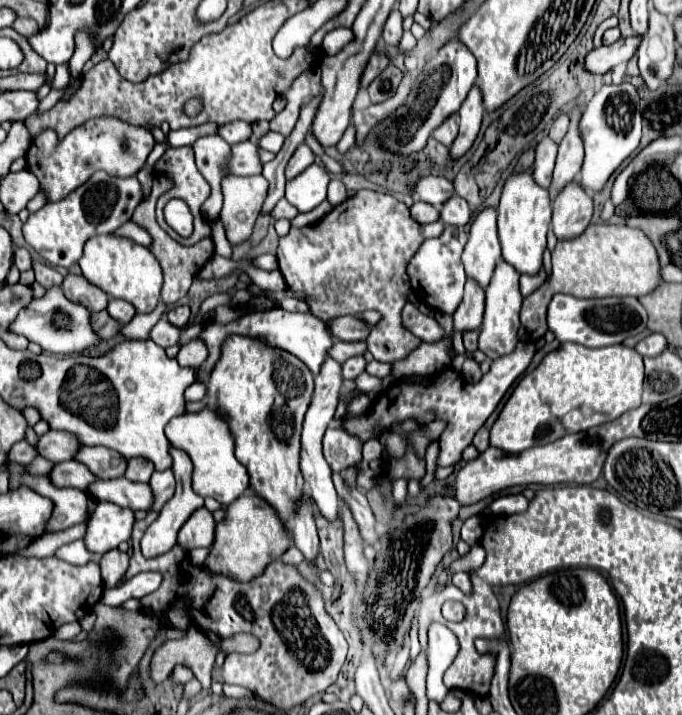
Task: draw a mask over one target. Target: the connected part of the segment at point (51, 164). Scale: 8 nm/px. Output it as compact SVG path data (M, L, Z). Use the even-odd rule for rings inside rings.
M99 116L77 126L65 136L65 140L57 140L57 134L51 128L39 132L33 136L25 160L27 170L33 172L41 184L39 192L45 194L49 202L57 202L85 184L99 170L115 178L135 176L147 164L153 146L155 140L147 128L127 124L115 116Z

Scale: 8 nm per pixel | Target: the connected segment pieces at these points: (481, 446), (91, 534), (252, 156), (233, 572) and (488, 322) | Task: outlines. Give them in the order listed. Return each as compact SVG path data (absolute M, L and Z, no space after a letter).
M491 422L483 424L483 426L479 428L479 432L475 434L475 438L473 438L473 446L475 446L479 452L483 452L483 450L489 446L489 430L491 430Z
M99 502L89 528L85 534L85 544L91 552L105 554L117 548L121 542L129 542L135 524L135 512L121 508L113 502Z
M251 140L231 146L231 160L227 168L231 174L253 176L253 174L261 174L261 168L263 164L259 160L259 150Z
M247 490L233 504L229 504L225 520L217 524L215 544L211 546L211 554L205 560L205 566L237 582L249 582L261 576L271 562L279 560L289 546L291 546L291 528L283 524L283 520L269 502L265 502L255 492Z
M499 262L493 274L493 280L489 284L489 288L485 290L485 320L481 324L481 332L479 332L479 350L489 358L489 360L497 360L501 356L507 356L509 352L513 352L517 348L517 330L521 326L519 322L519 310L521 310L521 300L523 296L519 294L519 276L517 272L513 272L513 268L505 262Z

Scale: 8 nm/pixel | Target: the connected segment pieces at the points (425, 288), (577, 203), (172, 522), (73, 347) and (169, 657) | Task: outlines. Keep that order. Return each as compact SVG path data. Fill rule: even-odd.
M445 226L443 234L437 238L429 238L421 244L413 260L409 262L409 276L411 276L411 288L413 294L429 304L435 310L443 310L447 314L453 314L457 304L461 302L463 296L463 286L465 286L465 272L461 264L461 252L467 244L467 232L457 226Z
M577 182L565 186L565 190L553 202L551 228L557 240L573 240L585 232L593 216L593 198L579 188Z
M171 448L171 456L173 456L173 472L175 472L175 480L177 480L177 490L175 490L175 496L163 506L163 510L159 512L159 518L147 528L145 536L141 538L141 550L143 550L143 556L145 558L155 558L155 556L161 556L165 552L169 552L175 544L177 544L177 532L179 528L187 522L187 518L203 506L203 498L199 494L193 492L191 488L191 476L193 476L193 462L189 458L189 454L185 450L179 450L179 448Z
M51 288L43 298L35 298L33 304L19 312L17 320L11 324L11 330L23 334L31 342L37 342L45 352L55 356L83 354L91 346L97 346L101 342L99 334L91 326L91 312L81 304L67 300L61 288Z
M187 630L183 640L165 642L153 656L150 663L152 680L163 682L173 670L173 666L189 668L203 688L211 688L211 670L215 666L217 646L205 640L205 634L197 630Z

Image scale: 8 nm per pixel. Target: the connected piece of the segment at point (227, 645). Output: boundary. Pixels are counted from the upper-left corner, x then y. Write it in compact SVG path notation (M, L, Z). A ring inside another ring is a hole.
M241 634L241 636L233 636L229 640L221 640L221 644L223 644L225 652L245 652L245 654L249 654L249 652L255 652L259 648L257 640L249 634Z

